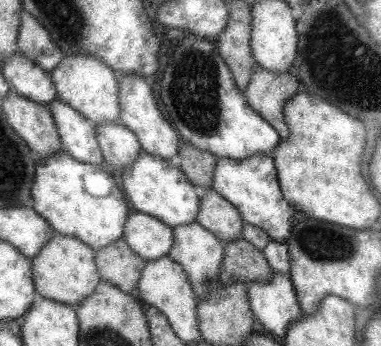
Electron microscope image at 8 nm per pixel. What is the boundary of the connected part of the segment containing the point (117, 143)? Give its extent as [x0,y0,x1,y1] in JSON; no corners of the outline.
[94,121,141,173]

